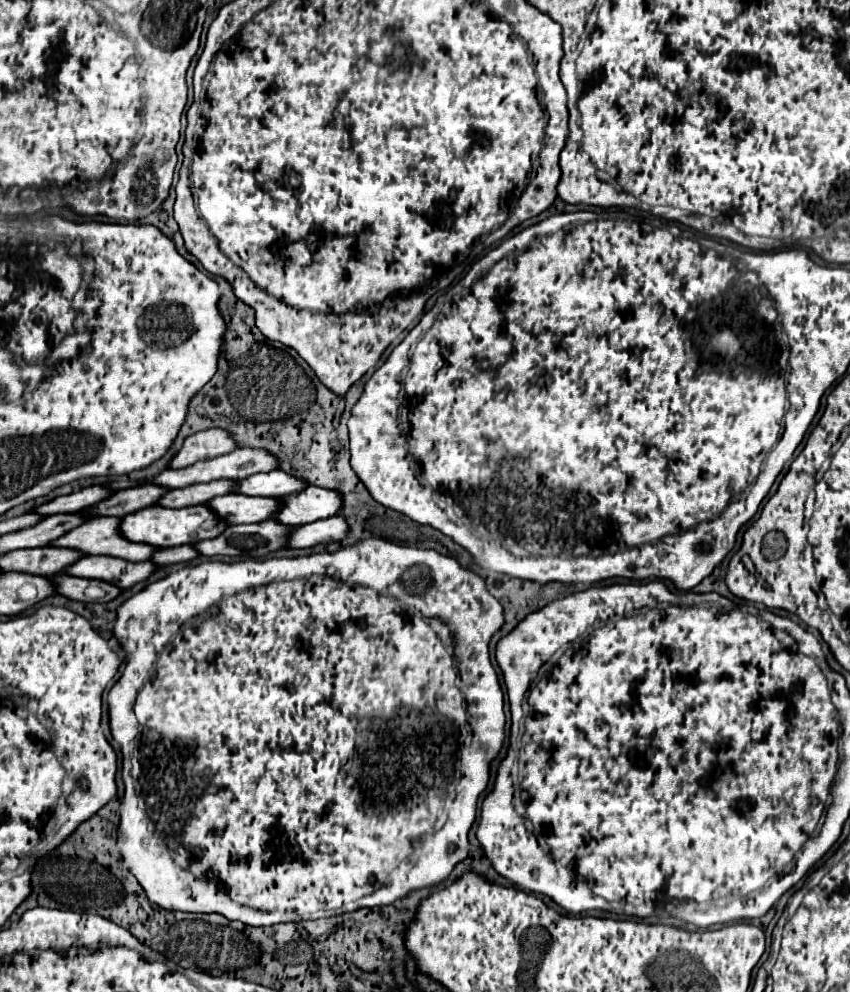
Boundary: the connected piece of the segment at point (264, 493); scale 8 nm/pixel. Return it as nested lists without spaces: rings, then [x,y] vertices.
[[[281,469],[269,473],[257,473],[237,481],[237,493],[253,495],[253,497],[283,497],[305,489],[307,483],[301,479],[293,479]]]

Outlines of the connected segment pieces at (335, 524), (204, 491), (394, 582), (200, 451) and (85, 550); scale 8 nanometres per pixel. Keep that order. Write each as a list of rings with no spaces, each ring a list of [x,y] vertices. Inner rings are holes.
[[[333,515],[329,519],[321,519],[321,521],[315,521],[315,523],[293,527],[285,547],[307,549],[307,547],[313,547],[317,543],[341,541],[345,535],[347,535],[345,519],[341,519],[339,515]]]
[[[219,479],[203,485],[189,485],[183,489],[171,489],[167,495],[163,495],[157,505],[161,507],[189,507],[189,505],[203,505],[209,499],[217,495],[227,495],[235,491],[235,481],[229,479]]]
[[[377,537],[361,539],[361,541],[357,541],[357,543],[349,545],[349,547],[343,547],[343,549],[333,551],[333,553],[313,553],[313,555],[301,555],[301,557],[293,557],[293,559],[239,561],[239,563],[205,561],[201,565],[191,565],[191,567],[177,569],[177,571],[169,573],[167,577],[163,577],[159,581],[153,581],[153,583],[145,585],[141,591],[133,593],[117,609],[117,621],[115,621],[115,627],[113,627],[113,635],[117,637],[117,641],[121,645],[125,645],[127,663],[125,663],[123,675],[119,677],[119,681],[109,691],[109,725],[111,725],[113,739],[121,745],[121,753],[123,753],[123,781],[125,781],[125,795],[121,799],[121,823],[119,823],[119,833],[117,833],[117,847],[119,847],[121,855],[123,855],[123,859],[127,861],[131,873],[137,877],[137,881],[145,889],[149,901],[155,903],[155,905],[159,905],[161,909],[191,911],[191,913],[221,913],[227,919],[237,919],[237,921],[241,921],[245,925],[267,927],[267,925],[289,923],[289,921],[297,923],[297,921],[303,921],[303,919],[321,919],[321,917],[341,915],[341,913],[355,911],[355,909],[361,909],[361,907],[389,905],[395,899],[405,897],[413,889],[429,887],[429,885],[435,885],[435,883],[443,881],[453,871],[453,867],[459,861],[463,861],[467,857],[467,853],[469,853],[467,835],[469,835],[469,829],[471,829],[471,825],[475,823],[475,817],[477,817],[477,799],[487,789],[491,761],[499,755],[499,751],[503,747],[503,741],[505,741],[503,693],[501,693],[501,687],[499,687],[497,673],[495,673],[495,669],[493,669],[493,665],[489,661],[489,641],[503,627],[503,623],[505,623],[505,619],[503,619],[503,607],[487,591],[485,581],[479,575],[475,575],[473,571],[463,569],[453,557],[441,555],[441,553],[431,551],[431,549],[395,545],[395,543],[389,543],[385,539],[377,539]],[[429,618],[439,619],[439,621],[443,621],[449,627],[449,631],[453,635],[451,647],[447,647],[439,639],[437,631],[427,625]],[[469,743],[471,743],[471,749],[469,749],[467,755],[463,755],[463,769],[461,769],[461,765],[459,765],[461,751],[463,751],[463,747],[469,747]],[[481,745],[485,745],[487,751],[481,751]],[[441,791],[447,791],[447,797],[443,801],[437,799],[437,811],[429,811],[429,801],[435,799],[437,793],[441,793]]]
[[[199,431],[185,439],[183,447],[169,461],[169,469],[189,467],[201,459],[219,457],[233,449],[237,449],[237,445],[229,439],[229,435],[225,435],[225,431]]]
[[[101,517],[101,519],[87,519],[73,531],[61,535],[51,547],[65,547],[75,549],[81,555],[107,555],[127,561],[147,561],[155,547],[145,547],[143,543],[129,543],[117,531],[121,519]]]

